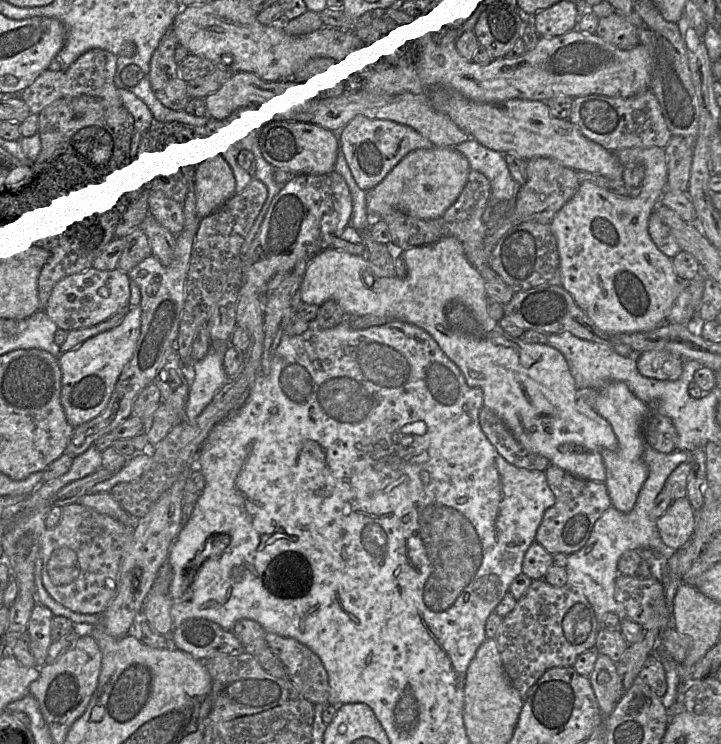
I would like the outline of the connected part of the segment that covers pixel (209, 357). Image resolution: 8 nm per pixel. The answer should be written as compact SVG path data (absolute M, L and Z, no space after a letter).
M230 342L211 343L204 358L193 362L195 378L189 388L185 420L193 422L228 381L223 366L224 353Z

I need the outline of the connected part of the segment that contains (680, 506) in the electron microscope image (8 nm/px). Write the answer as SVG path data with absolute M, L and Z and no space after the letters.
M687 497L674 500L656 521L662 541L677 550L687 544L695 526L695 510Z

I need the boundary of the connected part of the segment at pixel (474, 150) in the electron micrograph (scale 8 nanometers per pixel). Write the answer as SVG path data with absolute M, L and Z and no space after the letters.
M473 138L457 144L454 148L467 158L472 170L481 172L490 182L490 197L483 214L483 222L486 223L492 208L498 202L516 198L520 185L510 175L501 152L489 149Z

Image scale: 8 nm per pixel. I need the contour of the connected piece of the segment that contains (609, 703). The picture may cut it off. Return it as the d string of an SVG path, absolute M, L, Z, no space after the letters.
M598 654L589 679L602 714L608 716L625 693L616 663L607 655Z

